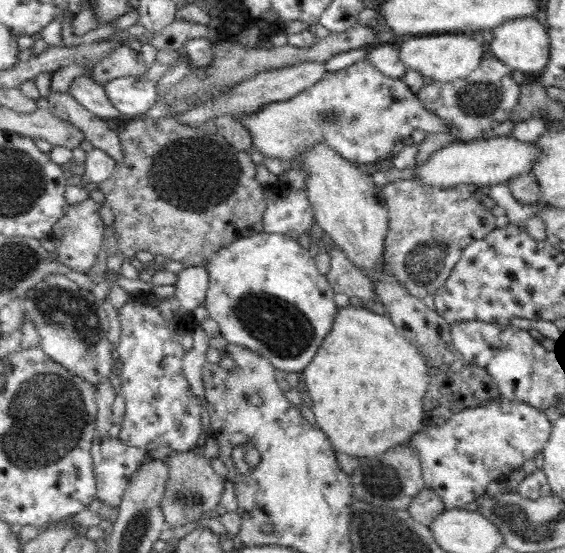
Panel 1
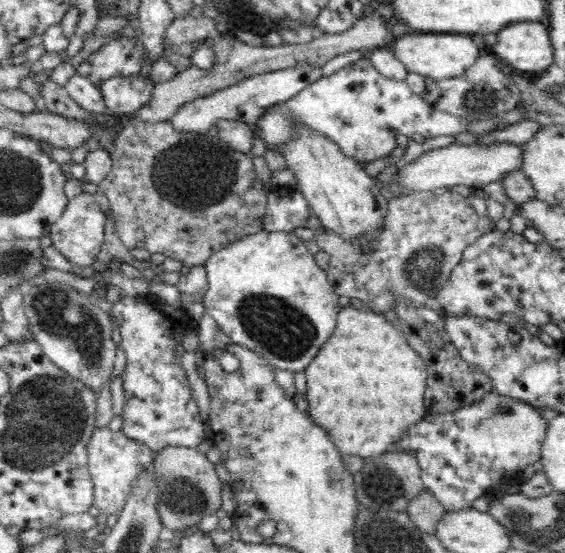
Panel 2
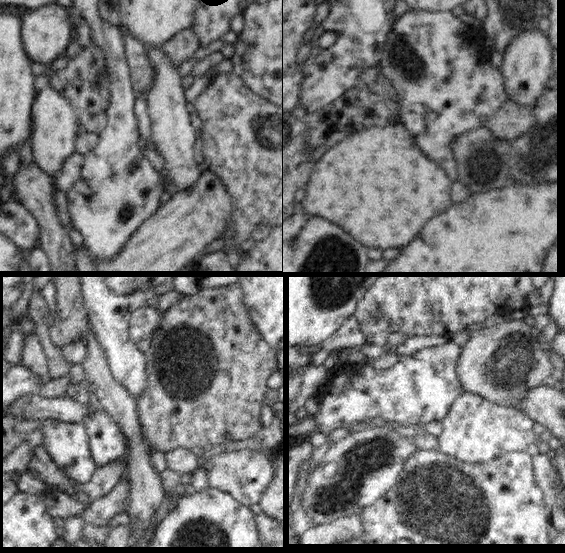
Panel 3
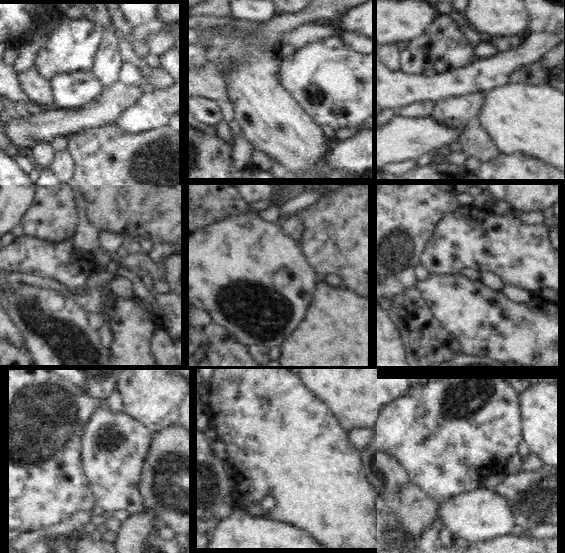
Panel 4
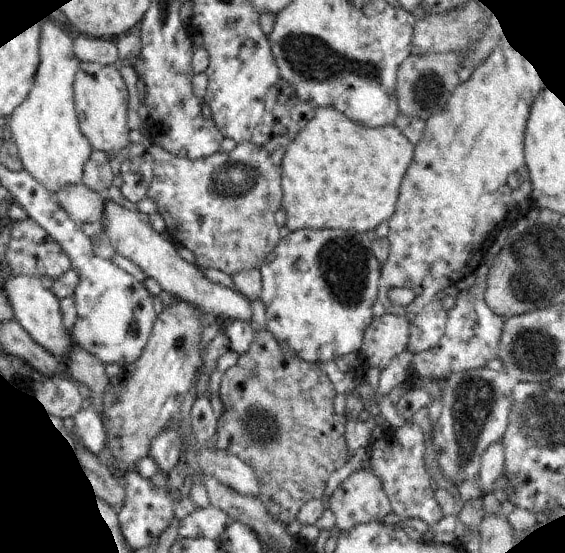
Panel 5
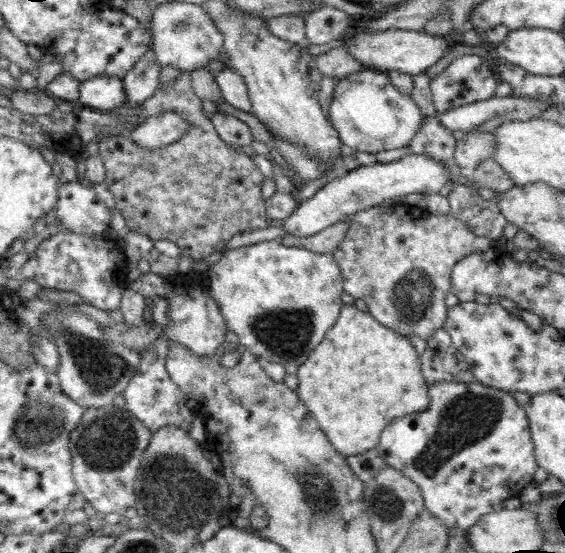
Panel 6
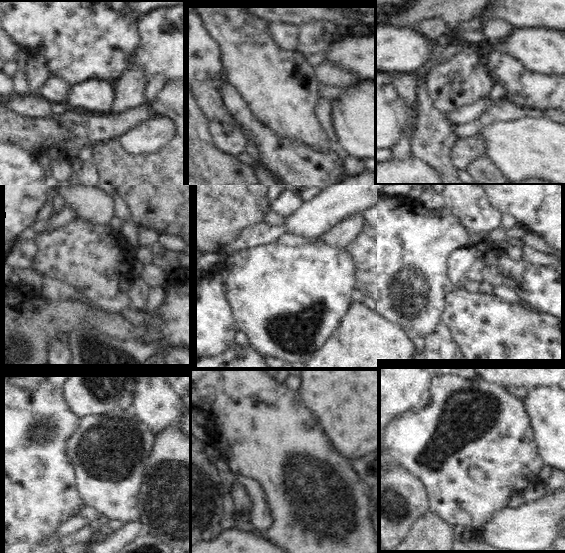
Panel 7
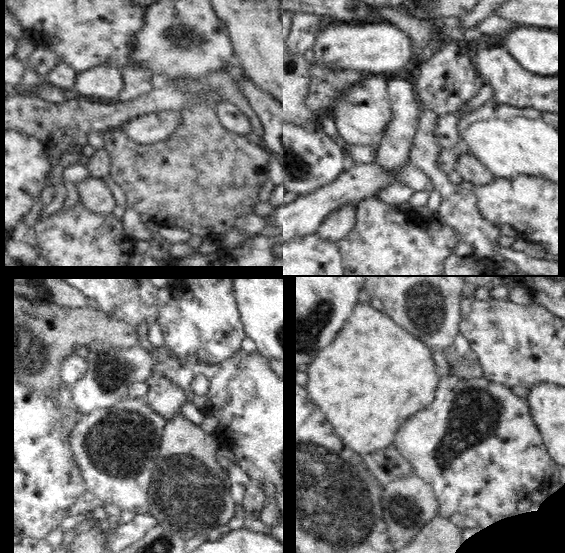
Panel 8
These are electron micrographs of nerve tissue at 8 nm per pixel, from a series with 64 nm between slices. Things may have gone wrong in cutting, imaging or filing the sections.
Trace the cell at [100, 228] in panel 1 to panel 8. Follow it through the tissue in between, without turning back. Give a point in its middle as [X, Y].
[95, 195]

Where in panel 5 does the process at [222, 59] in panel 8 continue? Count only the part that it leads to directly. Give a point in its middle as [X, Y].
[146, 510]

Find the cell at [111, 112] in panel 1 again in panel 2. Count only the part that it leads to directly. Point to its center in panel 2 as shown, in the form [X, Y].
[81, 88]

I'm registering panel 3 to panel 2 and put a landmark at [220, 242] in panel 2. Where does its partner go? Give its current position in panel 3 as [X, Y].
[252, 334]

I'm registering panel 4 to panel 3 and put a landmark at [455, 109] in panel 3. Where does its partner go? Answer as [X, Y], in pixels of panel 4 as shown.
[425, 445]

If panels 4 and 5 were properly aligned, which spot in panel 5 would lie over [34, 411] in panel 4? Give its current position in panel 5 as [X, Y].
[548, 429]

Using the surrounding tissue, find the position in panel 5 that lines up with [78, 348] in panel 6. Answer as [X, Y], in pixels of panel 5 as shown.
[470, 428]

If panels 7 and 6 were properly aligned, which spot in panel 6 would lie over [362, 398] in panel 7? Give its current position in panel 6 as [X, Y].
[359, 396]

